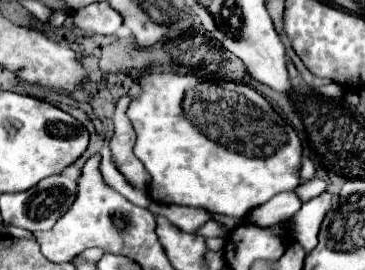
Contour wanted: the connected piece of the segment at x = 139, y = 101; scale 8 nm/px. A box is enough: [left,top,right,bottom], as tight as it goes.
[128,72,302,218]

